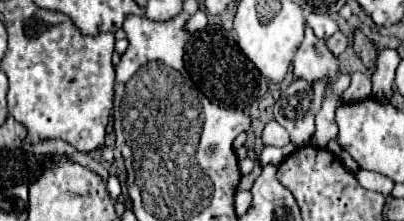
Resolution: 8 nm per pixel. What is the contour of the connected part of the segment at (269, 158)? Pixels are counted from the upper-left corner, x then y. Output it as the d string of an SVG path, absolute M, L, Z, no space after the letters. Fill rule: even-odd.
M289 143L289 145L285 145L285 147L281 147L281 149L277 149L277 147L265 147L265 149L261 151L259 161L261 161L261 165L267 165L267 163L279 165L279 163L283 163L283 159L287 159L287 155L291 155L295 149L297 149L295 143Z

